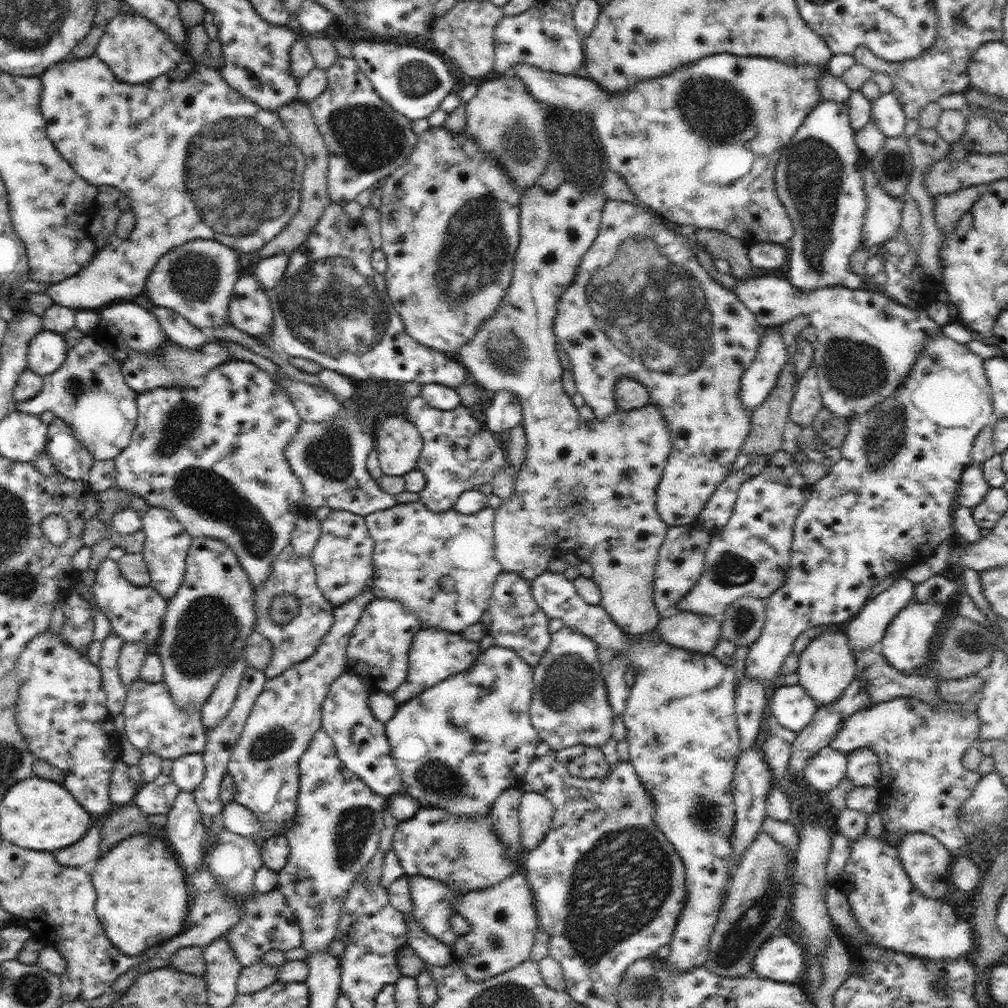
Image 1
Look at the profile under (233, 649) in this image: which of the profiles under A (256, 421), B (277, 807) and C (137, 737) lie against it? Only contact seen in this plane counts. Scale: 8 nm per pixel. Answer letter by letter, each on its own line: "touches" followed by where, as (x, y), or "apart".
A: touches (235, 555)
B: apart
C: touches (174, 701)

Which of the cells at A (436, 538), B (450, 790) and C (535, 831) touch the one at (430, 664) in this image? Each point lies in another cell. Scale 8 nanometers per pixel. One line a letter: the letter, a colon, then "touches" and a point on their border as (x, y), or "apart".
A: touches (441, 629)
B: touches (442, 679)
C: apart

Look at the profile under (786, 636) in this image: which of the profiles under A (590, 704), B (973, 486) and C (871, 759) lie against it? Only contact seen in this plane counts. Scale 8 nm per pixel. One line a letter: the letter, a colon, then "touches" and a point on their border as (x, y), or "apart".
A: apart
B: touches (959, 482)
C: apart

